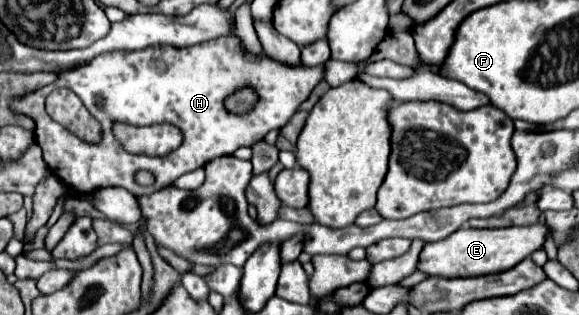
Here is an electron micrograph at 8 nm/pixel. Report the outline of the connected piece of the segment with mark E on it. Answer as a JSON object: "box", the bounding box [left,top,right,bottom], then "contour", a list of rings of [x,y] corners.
{"box":[418,222,550,278],"contour":[[[542,222],[532,226],[510,226],[510,228],[494,228],[494,230],[460,228],[458,232],[450,234],[444,240],[426,244],[424,250],[420,252],[418,270],[426,272],[428,276],[444,276],[444,278],[504,272],[520,264],[520,260],[528,258],[532,252],[544,248],[548,232],[550,232],[550,226]]]}

